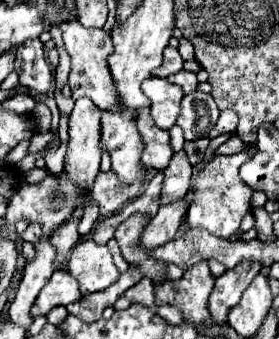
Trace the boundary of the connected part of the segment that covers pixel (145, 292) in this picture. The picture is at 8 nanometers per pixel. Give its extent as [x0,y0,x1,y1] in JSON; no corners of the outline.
[115,278,155,310]

